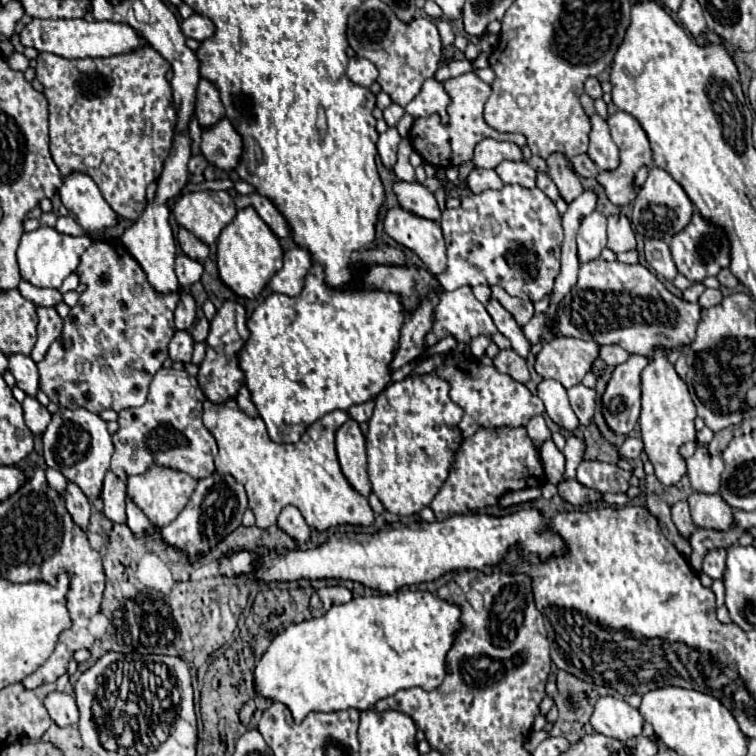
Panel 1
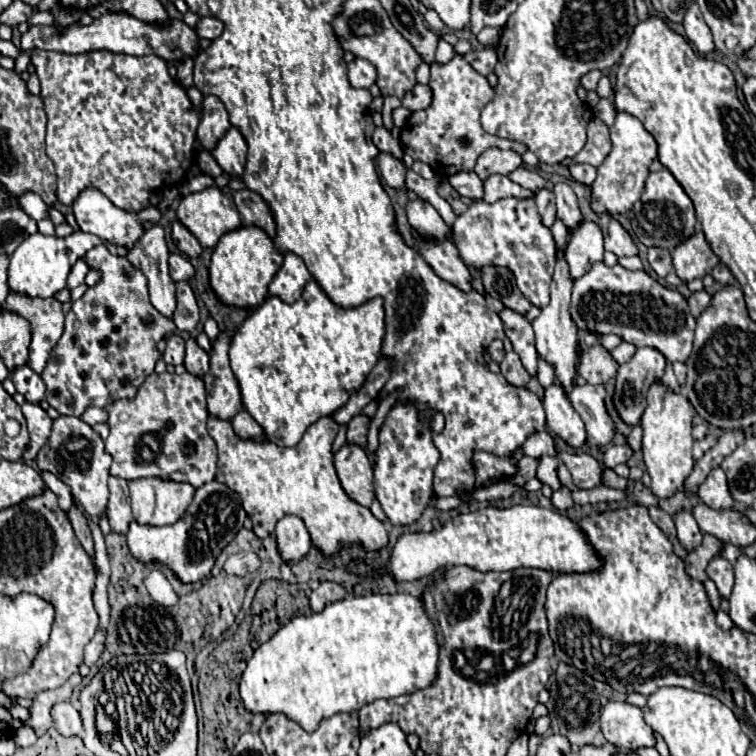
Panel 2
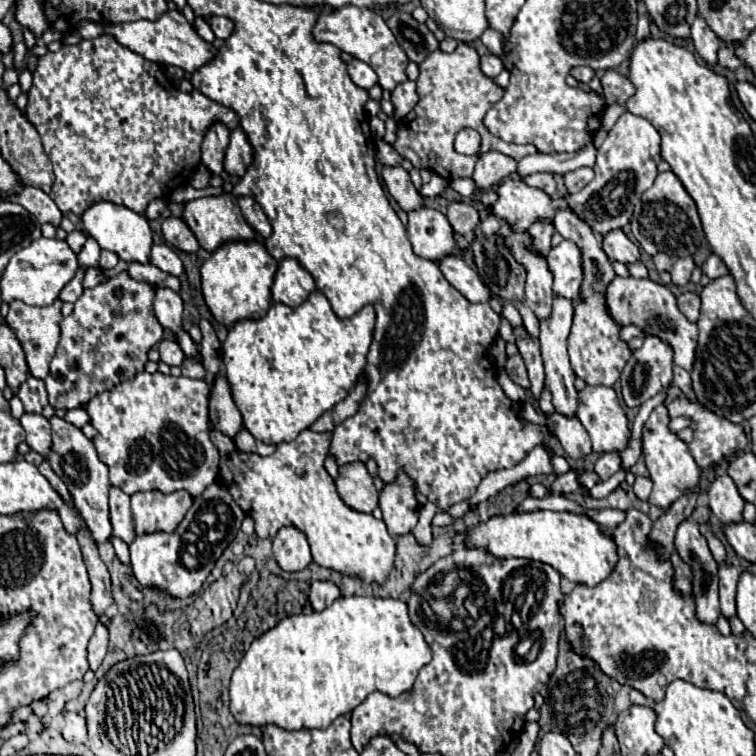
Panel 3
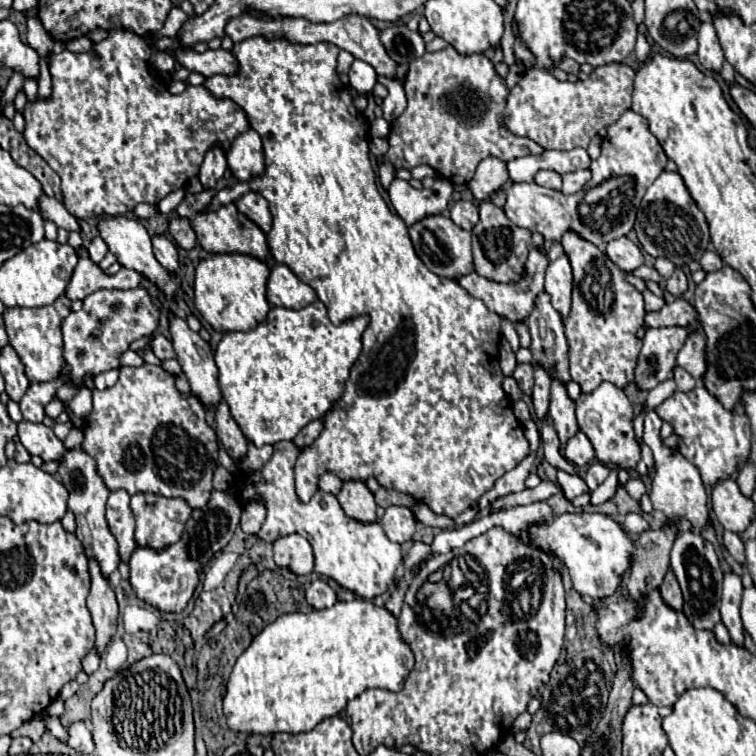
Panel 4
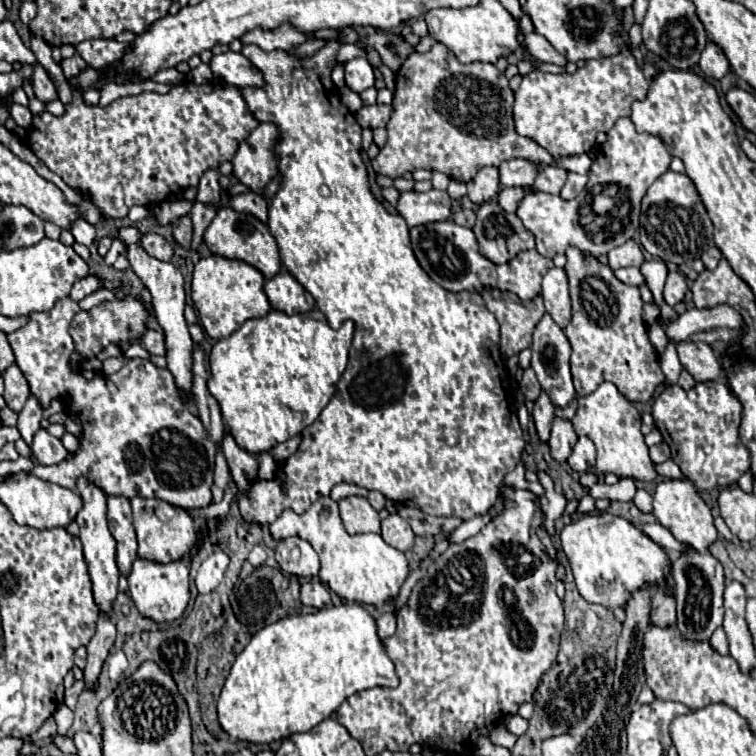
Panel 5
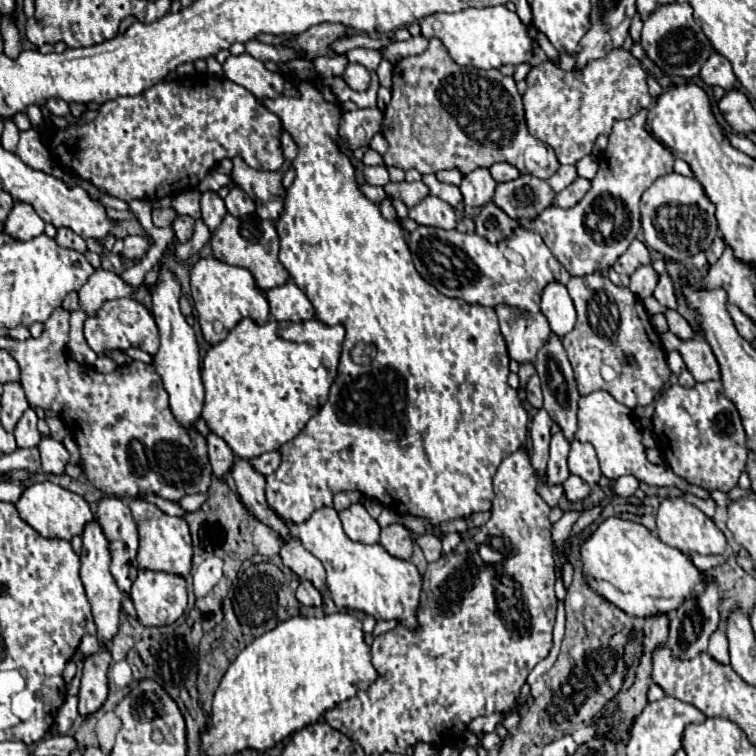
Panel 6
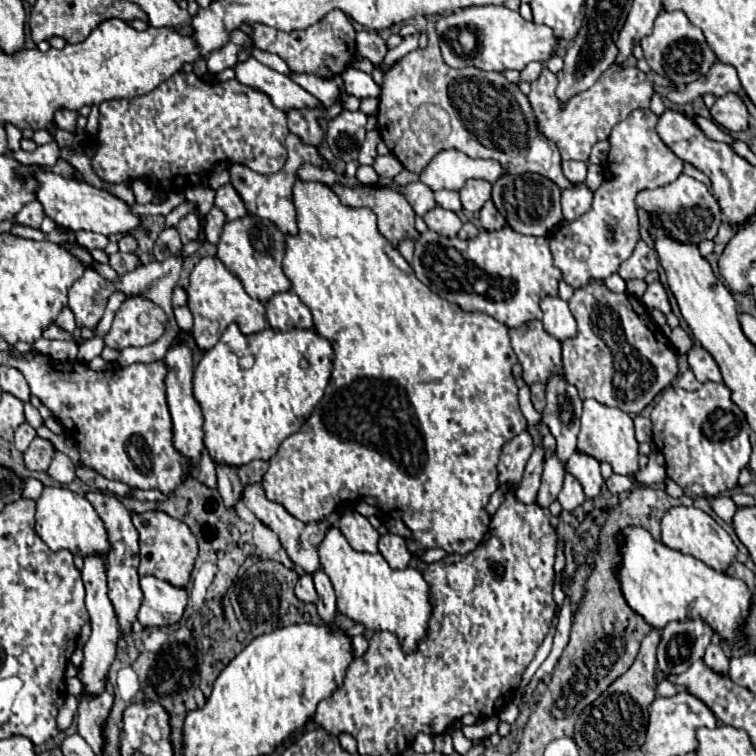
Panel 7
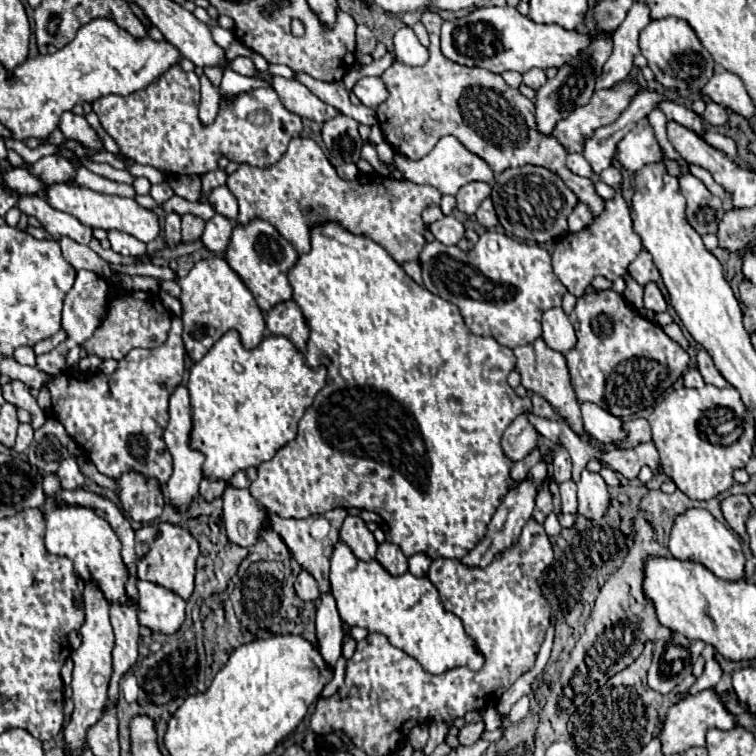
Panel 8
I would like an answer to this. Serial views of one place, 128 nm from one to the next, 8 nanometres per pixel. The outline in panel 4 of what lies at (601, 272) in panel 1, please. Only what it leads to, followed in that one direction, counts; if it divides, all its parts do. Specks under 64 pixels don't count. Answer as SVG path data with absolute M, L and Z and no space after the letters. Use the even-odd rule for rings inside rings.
M646 290L644 292L644 304L645 304L645 312L656 312L656 310L660 310L666 302L664 302L664 298L658 298L656 294L652 294L650 290ZM702 332L688 336L678 356L678 366L690 372L694 380L702 380L702 374L706 374L706 336Z

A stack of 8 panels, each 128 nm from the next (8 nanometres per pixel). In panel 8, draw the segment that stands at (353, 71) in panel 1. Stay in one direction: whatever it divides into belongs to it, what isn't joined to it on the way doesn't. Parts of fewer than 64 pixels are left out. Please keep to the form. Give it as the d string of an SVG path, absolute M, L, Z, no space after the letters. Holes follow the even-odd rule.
M370 76L370 78L362 78L356 82L356 86L352 88L352 92L360 98L360 102L372 110L376 110L386 98L386 84L382 82L380 76Z

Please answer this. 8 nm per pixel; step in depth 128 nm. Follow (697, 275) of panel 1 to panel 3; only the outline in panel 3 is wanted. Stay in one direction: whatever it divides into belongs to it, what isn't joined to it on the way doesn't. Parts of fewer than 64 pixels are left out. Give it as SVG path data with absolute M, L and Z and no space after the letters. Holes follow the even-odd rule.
M678 258L676 262L674 262L674 268L672 268L672 284L674 286L686 286L688 282L690 282L690 274L692 274L692 270L694 270L694 266L696 266L696 262L694 262L694 258Z

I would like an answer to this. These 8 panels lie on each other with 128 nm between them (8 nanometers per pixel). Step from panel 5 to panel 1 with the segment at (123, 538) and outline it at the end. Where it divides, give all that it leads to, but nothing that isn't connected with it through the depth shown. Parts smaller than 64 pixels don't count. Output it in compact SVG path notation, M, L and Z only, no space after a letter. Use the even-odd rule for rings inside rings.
M108 472L104 478L102 502L106 518L110 518L116 524L126 522L126 484L112 472Z

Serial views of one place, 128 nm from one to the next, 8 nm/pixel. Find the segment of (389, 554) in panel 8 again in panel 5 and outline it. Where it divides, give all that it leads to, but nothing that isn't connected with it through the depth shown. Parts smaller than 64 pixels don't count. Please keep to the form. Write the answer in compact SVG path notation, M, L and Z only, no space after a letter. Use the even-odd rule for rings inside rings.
M390 514L386 520L382 520L382 538L400 552L408 552L414 546L414 532L398 514Z

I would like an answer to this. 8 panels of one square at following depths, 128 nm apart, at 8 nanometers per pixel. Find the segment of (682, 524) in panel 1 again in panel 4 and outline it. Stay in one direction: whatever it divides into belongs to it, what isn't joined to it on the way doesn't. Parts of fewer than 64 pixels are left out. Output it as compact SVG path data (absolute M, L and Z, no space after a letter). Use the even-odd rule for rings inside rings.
M684 532L676 538L670 552L670 568L680 582L680 590L684 596L684 608L690 626L696 630L714 630L720 622L720 592L722 592L722 570L718 562L718 554L710 542L706 542L696 532Z

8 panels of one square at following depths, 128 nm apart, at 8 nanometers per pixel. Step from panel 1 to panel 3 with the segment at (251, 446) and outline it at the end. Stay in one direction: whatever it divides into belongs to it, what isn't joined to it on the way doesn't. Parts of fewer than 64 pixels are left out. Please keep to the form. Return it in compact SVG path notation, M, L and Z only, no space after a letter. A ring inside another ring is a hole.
M212 430L210 438L222 456L218 480L230 490L238 506L254 518L260 538L274 538L280 528L294 526L306 534L312 558L318 566L360 578L368 584L386 582L394 566L396 542L382 520L376 520L372 514L350 510L340 500L334 480L324 470L330 432L316 434L304 430L296 440L280 442L276 452L266 458L238 452L234 442L218 430Z

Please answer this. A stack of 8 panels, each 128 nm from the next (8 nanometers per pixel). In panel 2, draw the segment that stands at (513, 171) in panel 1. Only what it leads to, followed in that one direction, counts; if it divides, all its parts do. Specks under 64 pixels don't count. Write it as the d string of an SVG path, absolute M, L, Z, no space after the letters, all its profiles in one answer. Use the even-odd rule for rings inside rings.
M518 168L512 174L508 174L510 180L514 180L516 184L520 184L522 188L528 188L532 192L542 190L542 186L546 186L546 180L536 172L536 170L528 170L528 168Z

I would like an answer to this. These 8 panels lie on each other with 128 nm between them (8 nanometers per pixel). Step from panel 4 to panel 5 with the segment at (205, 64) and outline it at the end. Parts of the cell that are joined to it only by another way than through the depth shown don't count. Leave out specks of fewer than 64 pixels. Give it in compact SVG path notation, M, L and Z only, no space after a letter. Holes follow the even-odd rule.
M238 52L218 54L210 60L210 68L214 72L214 78L230 86L238 86L238 88L264 86L264 78L260 70L244 54L238 54Z

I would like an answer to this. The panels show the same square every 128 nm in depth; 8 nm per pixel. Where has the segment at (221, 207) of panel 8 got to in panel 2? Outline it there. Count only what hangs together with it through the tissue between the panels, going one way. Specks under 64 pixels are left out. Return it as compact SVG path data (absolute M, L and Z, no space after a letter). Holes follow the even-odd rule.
M244 188L244 190L238 190L234 192L234 202L236 202L236 208L242 216L242 222L246 226L258 226L262 228L270 238L276 236L276 224L274 224L274 218L270 214L270 208L268 204L262 200L260 194Z

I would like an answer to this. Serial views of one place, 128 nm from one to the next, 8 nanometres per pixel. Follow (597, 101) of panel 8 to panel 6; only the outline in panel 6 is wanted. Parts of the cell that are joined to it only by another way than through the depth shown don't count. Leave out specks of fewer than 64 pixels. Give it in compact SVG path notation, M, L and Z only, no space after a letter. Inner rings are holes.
M612 50L606 58L592 60L584 70L564 72L551 61L531 69L524 98L526 124L534 138L552 146L560 164L576 164L588 156L600 134L610 134L612 124L630 118L652 104L646 72L626 50Z

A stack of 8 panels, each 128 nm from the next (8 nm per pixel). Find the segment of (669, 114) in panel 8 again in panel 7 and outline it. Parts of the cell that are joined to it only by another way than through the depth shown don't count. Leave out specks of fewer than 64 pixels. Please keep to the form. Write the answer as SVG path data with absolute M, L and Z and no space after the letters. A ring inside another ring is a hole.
M688 114L690 118L694 118L694 122L698 124L698 128L710 138L710 140L718 140L718 142L732 142L734 138L728 134L728 132L724 132L724 130L720 130L712 120L706 120L706 118L702 118L702 116L698 116L698 114Z

